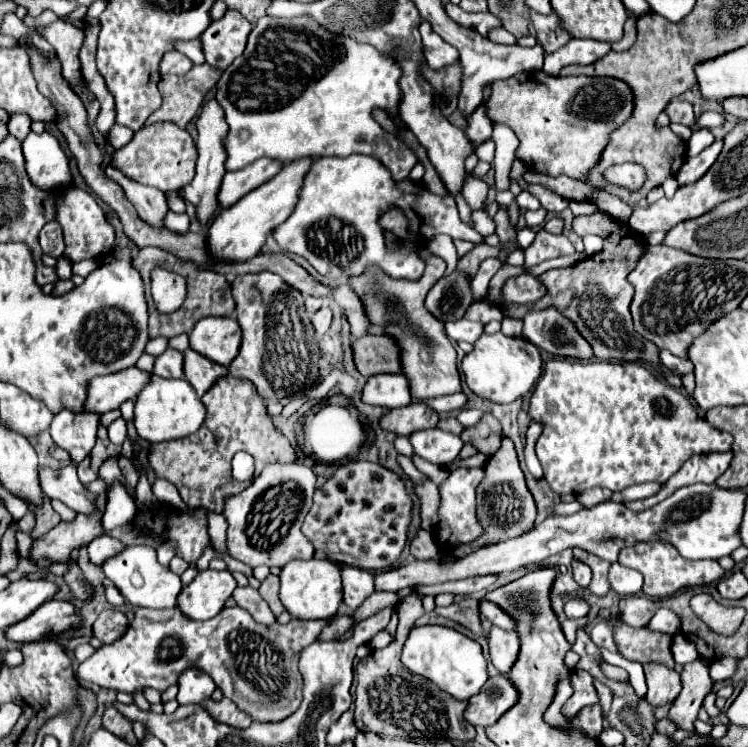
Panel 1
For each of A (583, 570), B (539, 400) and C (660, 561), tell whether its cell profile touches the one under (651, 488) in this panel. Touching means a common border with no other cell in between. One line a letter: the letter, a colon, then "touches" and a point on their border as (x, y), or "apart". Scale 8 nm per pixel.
A: apart
B: touches (638, 483)
C: apart

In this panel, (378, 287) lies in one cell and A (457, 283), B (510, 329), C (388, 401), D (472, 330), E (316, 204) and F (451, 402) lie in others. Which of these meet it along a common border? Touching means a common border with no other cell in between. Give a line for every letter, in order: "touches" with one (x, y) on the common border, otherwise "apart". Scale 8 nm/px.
A: touches (426, 306)
B: apart
C: touches (409, 383)
D: touches (445, 331)
E: touches (392, 277)
F: touches (441, 396)

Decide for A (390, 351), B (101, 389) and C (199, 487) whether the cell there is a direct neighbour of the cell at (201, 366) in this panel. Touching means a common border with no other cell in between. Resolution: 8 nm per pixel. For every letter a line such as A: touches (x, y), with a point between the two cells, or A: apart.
A: apart
B: apart
C: touches (214, 383)

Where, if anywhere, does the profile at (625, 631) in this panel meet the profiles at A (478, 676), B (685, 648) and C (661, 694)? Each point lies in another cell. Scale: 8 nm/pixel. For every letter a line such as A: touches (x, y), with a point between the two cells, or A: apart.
A: apart
B: touches (671, 651)
C: touches (659, 662)

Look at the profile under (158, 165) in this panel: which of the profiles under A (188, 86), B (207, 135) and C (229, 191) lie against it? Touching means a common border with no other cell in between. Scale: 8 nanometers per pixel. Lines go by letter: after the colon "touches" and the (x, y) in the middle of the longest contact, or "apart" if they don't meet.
A: touches (167, 122)
B: touches (195, 167)
C: apart

